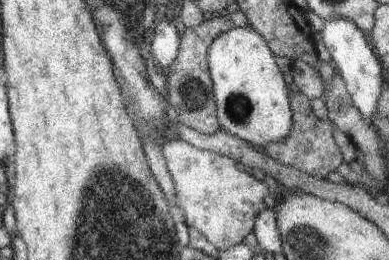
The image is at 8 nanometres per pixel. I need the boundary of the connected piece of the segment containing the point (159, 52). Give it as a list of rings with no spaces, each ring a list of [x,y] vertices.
[[[164,18],[158,25],[154,40],[150,45],[156,69],[163,75],[178,55],[179,39],[174,24]]]

